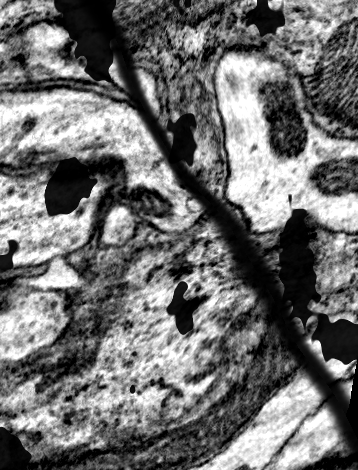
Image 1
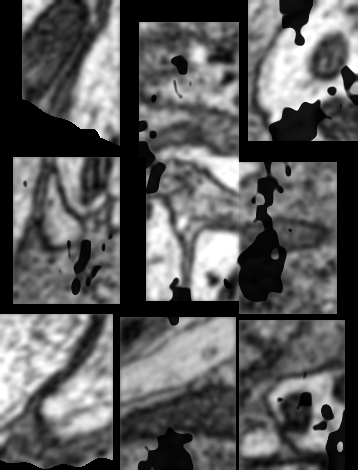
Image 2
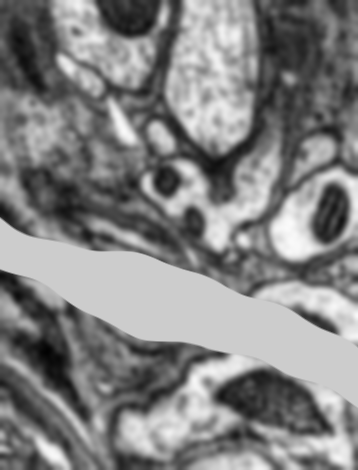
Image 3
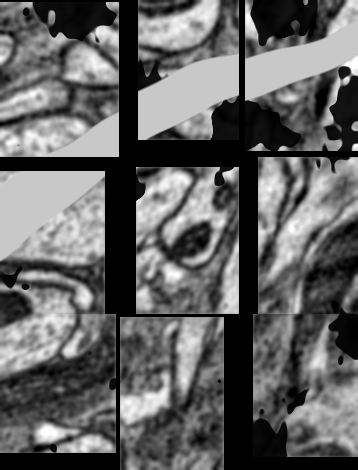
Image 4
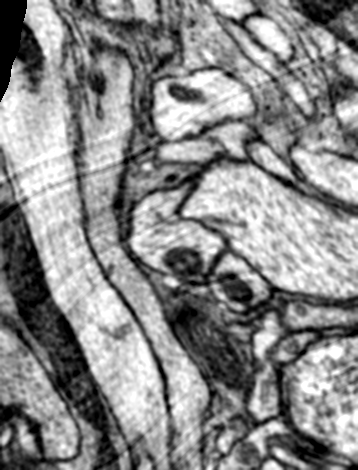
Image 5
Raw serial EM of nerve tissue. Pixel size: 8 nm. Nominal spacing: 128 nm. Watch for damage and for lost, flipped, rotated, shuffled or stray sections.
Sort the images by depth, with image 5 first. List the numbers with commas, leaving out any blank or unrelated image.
5, 4, 3, 2, 1

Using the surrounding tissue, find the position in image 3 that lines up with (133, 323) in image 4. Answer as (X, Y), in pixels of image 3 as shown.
(92, 148)

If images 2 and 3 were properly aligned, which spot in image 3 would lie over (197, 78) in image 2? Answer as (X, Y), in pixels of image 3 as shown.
(60, 127)

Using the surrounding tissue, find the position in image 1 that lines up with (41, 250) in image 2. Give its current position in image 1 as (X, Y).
(48, 73)

